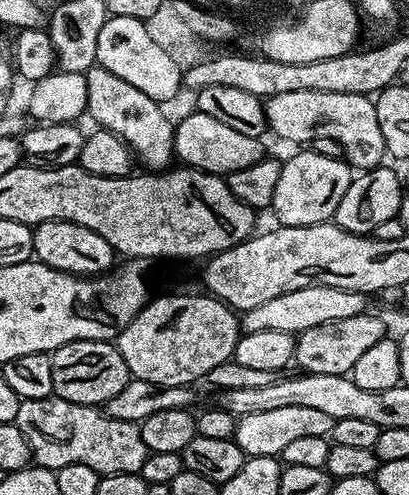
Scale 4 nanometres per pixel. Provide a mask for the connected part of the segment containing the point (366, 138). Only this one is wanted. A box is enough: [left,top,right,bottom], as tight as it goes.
[265,92,385,172]

